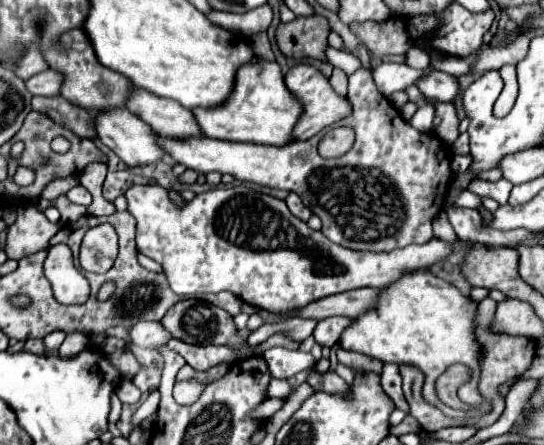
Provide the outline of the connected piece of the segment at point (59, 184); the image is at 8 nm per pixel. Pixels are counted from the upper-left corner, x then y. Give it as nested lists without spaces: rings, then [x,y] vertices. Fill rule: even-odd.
[[[69,176],[67,180],[63,180],[63,178],[53,180],[53,182],[47,184],[47,188],[43,190],[43,198],[45,198],[45,200],[55,200],[55,198],[59,198],[61,194],[67,194],[73,186],[77,186],[77,178],[75,178],[75,176]]]

